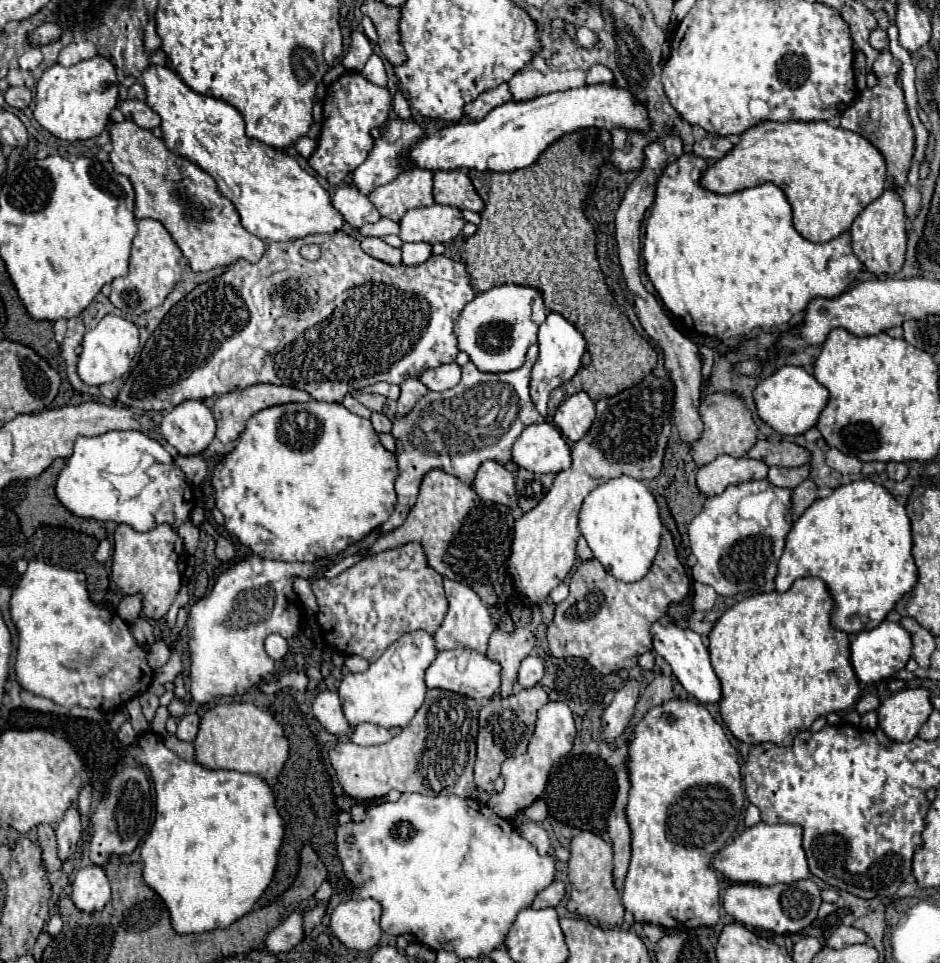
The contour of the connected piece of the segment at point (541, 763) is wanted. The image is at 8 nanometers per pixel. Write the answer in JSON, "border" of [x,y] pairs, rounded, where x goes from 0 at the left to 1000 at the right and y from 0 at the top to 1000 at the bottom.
{"border":[[[583,728],[572,738],[572,749],[570,749],[568,763],[562,772],[560,782],[543,786],[543,788],[538,788],[538,792],[534,792],[534,809],[538,813],[536,821],[521,826],[517,836],[534,850],[545,850],[551,842],[557,842],[560,838],[564,838],[579,823],[581,811],[585,805],[585,796],[589,794],[589,790],[596,788],[598,784],[606,782],[611,765],[613,765],[613,753],[611,753],[611,745],[609,745],[609,738],[604,736],[604,732]]]}

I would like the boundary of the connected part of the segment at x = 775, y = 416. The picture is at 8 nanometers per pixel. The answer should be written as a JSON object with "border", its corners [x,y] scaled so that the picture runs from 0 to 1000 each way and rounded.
{"border":[[[834,379],[828,385],[823,385],[819,391],[811,394],[804,400],[800,412],[806,425],[806,433],[817,443],[821,443],[826,450],[832,450],[832,452],[853,452],[857,445],[868,441],[870,431],[881,416],[881,404],[874,402],[853,381]]]}

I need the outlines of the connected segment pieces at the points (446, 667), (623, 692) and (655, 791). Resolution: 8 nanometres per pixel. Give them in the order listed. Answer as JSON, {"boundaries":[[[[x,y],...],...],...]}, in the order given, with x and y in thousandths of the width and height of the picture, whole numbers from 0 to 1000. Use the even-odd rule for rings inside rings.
{"boundaries":[[[[481,674],[481,676],[468,676],[462,684],[462,688],[453,695],[453,713],[455,715],[474,715],[483,718],[502,726],[521,726],[530,713],[532,713],[532,691],[528,686],[521,686],[519,682],[506,678],[504,674]]],[[[668,705],[664,709],[664,713],[653,720],[651,730],[640,740],[640,755],[643,755],[645,769],[651,772],[657,763],[664,761],[664,757],[674,740],[674,732],[679,728],[679,718],[681,718],[681,709],[677,705]]],[[[713,726],[700,734],[694,734],[674,755],[672,765],[668,767],[668,784],[664,790],[668,809],[670,809],[670,821],[668,821],[668,836],[666,836],[666,850],[670,855],[670,865],[672,865],[672,892],[668,900],[668,909],[664,915],[662,923],[662,938],[664,944],[674,950],[674,956],[679,958],[698,958],[709,965],[738,965],[738,963],[760,963],[766,954],[766,919],[762,913],[762,904],[755,902],[757,890],[762,884],[770,880],[770,875],[777,871],[777,867],[783,863],[787,844],[789,844],[789,807],[787,807],[787,794],[785,794],[785,784],[783,778],[777,774],[774,765],[770,763],[770,757],[757,747],[753,736],[738,728],[738,726]]]]}

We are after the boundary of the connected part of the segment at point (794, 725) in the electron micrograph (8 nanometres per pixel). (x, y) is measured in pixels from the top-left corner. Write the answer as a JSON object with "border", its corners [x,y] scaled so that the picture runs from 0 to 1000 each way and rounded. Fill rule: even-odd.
{"border":[[[853,599],[836,616],[821,614],[789,622],[760,647],[753,659],[753,676],[768,711],[764,734],[768,749],[783,767],[796,774],[819,769],[840,776],[845,763],[862,757],[870,745],[885,738],[900,738],[911,730],[913,705],[904,688],[904,664],[883,649],[885,630],[887,624],[879,607],[868,599]]]}

